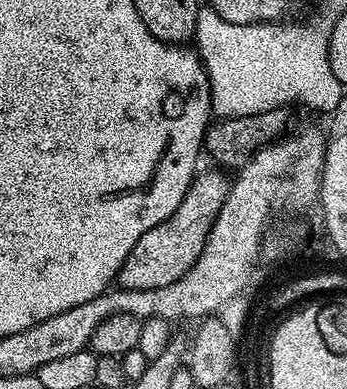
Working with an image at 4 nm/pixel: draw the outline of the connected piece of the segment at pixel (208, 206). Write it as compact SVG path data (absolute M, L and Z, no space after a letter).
M215 169L209 170L208 173L200 172L187 188L177 211L173 211L173 215L169 215L167 221L162 221L157 227L145 231L145 235L137 239L137 247L129 251L125 263L119 268L117 281L122 288L169 287L169 283L177 283L177 279L181 279L194 267L195 261L203 253L207 236L211 233L211 224L215 222L215 217L227 198L228 174Z

